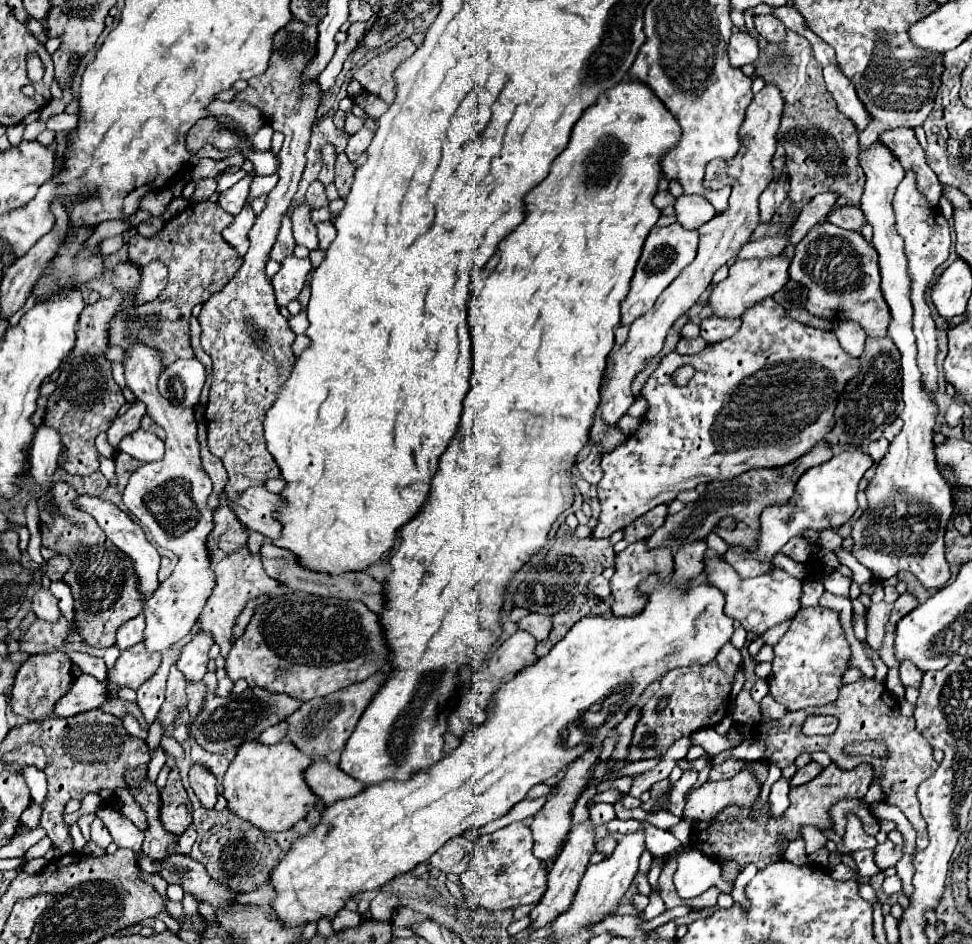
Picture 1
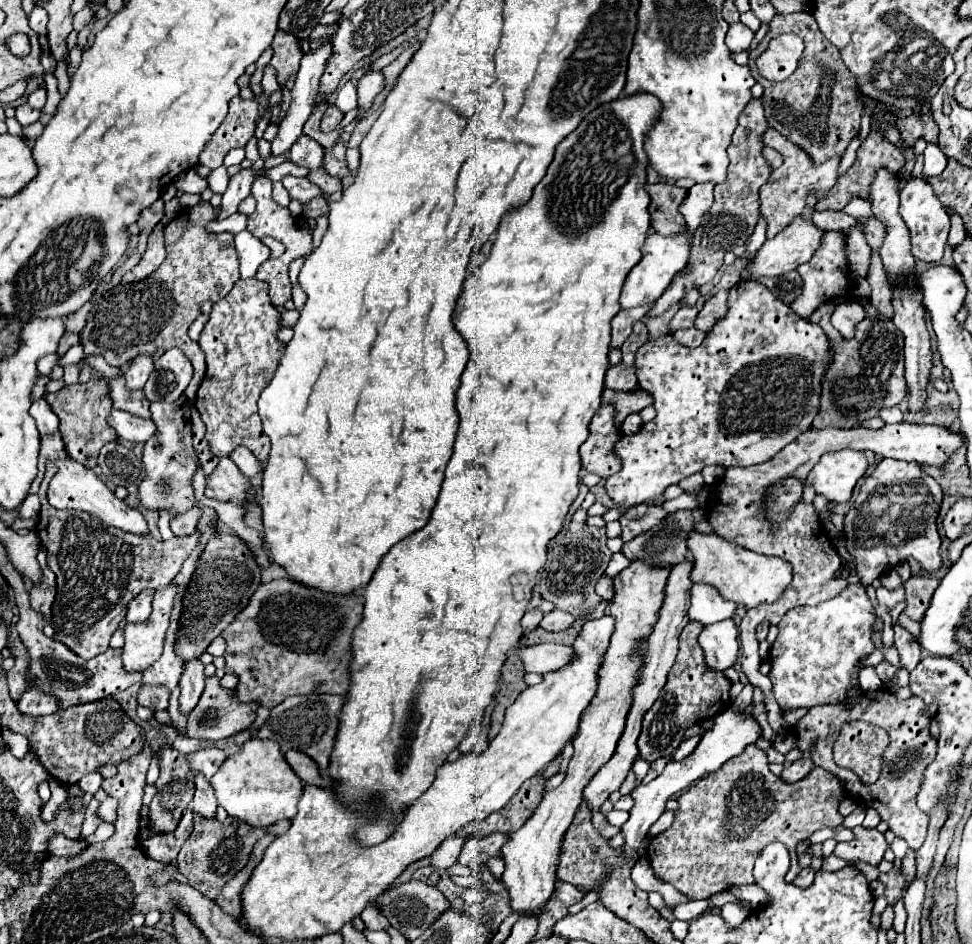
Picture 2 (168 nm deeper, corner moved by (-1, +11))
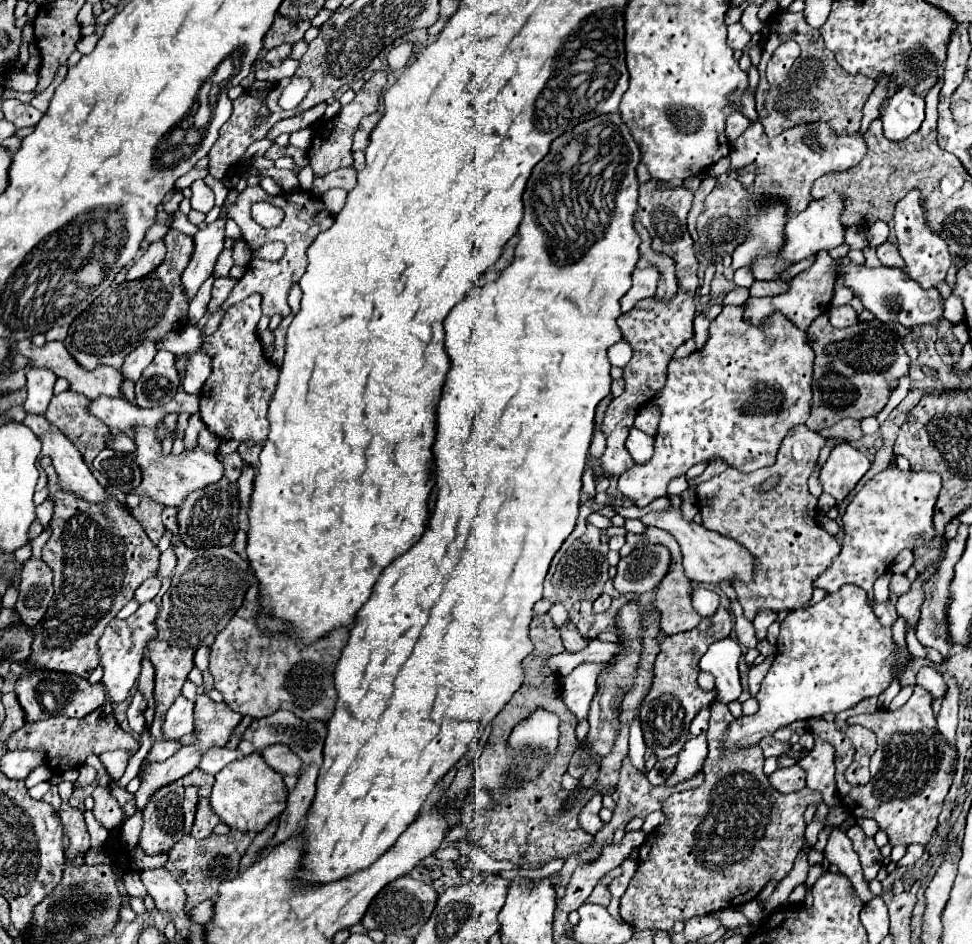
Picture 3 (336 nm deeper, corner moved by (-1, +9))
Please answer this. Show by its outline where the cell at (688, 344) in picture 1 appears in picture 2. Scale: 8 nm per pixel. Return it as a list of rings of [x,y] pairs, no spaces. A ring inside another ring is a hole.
[[[698,328],[678,330],[678,332],[674,332],[672,336],[674,336],[674,340],[678,340],[680,344],[684,344],[684,346],[688,346],[688,348],[696,348],[696,346],[706,338],[706,334],[704,334],[702,330],[698,330]]]

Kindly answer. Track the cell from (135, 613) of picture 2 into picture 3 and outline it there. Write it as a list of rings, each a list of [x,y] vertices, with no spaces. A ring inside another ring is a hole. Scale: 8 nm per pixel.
[[[148,578],[148,580],[144,580],[144,584],[136,590],[134,598],[136,598],[138,604],[144,604],[144,602],[154,600],[154,596],[158,594],[158,590],[160,590],[160,578]]]

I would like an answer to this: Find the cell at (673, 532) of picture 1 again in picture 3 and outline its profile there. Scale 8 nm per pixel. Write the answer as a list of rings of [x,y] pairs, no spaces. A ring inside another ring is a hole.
[[[648,544],[618,562],[614,586],[618,592],[642,594],[654,590],[670,568],[670,550],[662,544]]]

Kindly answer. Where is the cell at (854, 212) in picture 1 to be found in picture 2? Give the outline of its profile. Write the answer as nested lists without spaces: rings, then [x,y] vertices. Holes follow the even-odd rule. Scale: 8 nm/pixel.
[[[870,218],[866,224],[858,222],[858,228],[866,234],[868,246],[870,246],[872,250],[878,252],[880,246],[882,246],[882,242],[884,242],[884,236],[886,236],[886,228],[884,228],[884,224],[882,224],[880,220],[876,220],[876,218]]]

